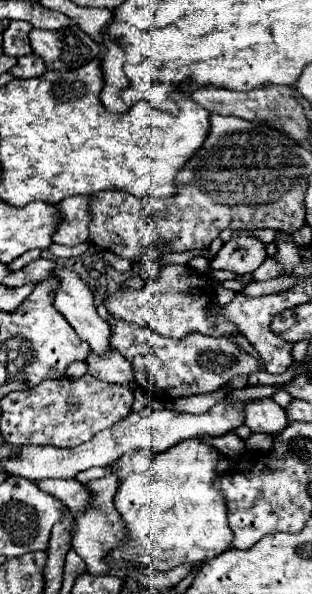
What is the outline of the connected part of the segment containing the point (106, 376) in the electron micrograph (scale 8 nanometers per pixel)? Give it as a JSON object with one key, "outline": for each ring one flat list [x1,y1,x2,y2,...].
{"outline":[[90,350,88,358,84,362,88,366,88,374,96,376,98,380,112,382,112,384,130,384,134,380,132,366,116,350,106,352,102,356,98,356,96,352]]}

